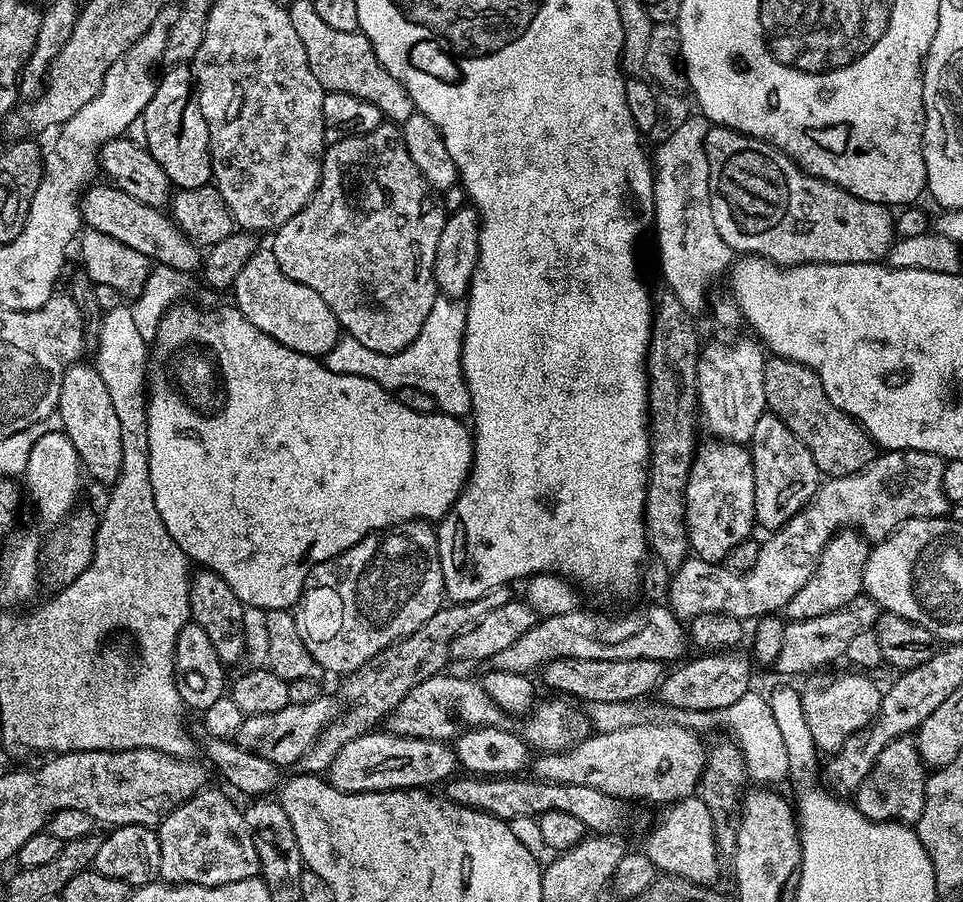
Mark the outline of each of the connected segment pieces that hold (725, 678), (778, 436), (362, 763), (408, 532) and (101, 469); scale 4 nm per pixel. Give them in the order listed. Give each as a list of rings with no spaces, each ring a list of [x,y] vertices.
[[[726,650],[713,654],[704,654],[702,658],[665,675],[658,689],[658,696],[665,705],[672,708],[696,711],[722,709],[736,703],[751,689],[749,655],[742,650]]]
[[[765,411],[764,416],[758,418],[758,426],[754,426],[750,451],[754,466],[756,524],[767,530],[779,530],[808,507],[808,501],[822,483],[822,474],[816,469],[814,458],[810,458],[810,450],[806,450],[804,443],[769,411]]]
[[[373,730],[364,736],[354,738],[338,750],[334,762],[329,766],[326,779],[333,788],[340,792],[350,794],[390,794],[399,788],[423,788],[436,786],[441,782],[447,782],[457,775],[456,750],[451,743],[442,740],[415,740],[405,736],[393,736],[384,730]]]
[[[409,520],[407,524],[385,531],[382,538],[369,534],[353,548],[347,548],[340,555],[315,565],[304,585],[304,593],[300,596],[294,615],[300,624],[306,650],[310,650],[314,659],[324,667],[325,673],[353,674],[391,644],[412,636],[428,619],[434,617],[445,600],[437,529],[424,520]]]
[[[77,362],[65,367],[64,381],[60,391],[58,411],[65,423],[63,433],[72,443],[72,451],[80,455],[80,463],[96,480],[101,480],[105,486],[115,484],[122,470],[122,426],[118,426],[118,414],[114,414],[114,405],[110,402],[110,394],[106,391],[106,382],[102,382],[99,372],[91,363]]]

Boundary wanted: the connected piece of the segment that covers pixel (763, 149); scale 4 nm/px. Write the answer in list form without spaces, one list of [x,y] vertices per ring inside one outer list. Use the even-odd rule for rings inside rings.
[[[712,126],[704,145],[710,166],[708,186],[714,224],[733,253],[763,256],[786,268],[796,264],[871,264],[883,261],[898,239],[894,212],[887,203],[863,200],[837,184],[813,176],[765,140],[743,136],[733,128]]]

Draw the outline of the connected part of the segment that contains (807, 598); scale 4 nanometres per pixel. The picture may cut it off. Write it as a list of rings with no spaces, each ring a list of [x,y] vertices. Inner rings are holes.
[[[841,530],[829,538],[825,544],[820,560],[811,578],[790,598],[790,602],[782,609],[789,621],[822,618],[822,614],[830,614],[842,606],[849,604],[854,597],[861,595],[864,588],[864,563],[870,560],[870,544],[855,530]]]

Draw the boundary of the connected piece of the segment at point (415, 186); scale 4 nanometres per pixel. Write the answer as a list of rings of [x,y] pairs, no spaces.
[[[381,122],[377,128],[366,134],[348,136],[344,140],[327,145],[322,157],[320,184],[316,187],[315,194],[309,198],[305,208],[298,214],[294,214],[294,218],[287,220],[281,228],[275,229],[273,236],[276,237],[270,244],[270,250],[282,274],[286,274],[286,278],[294,278],[294,282],[302,282],[302,286],[310,286],[310,290],[314,290],[314,294],[318,294],[318,298],[322,298],[322,302],[330,306],[334,318],[351,339],[362,342],[362,346],[367,346],[369,350],[389,356],[395,352],[401,352],[403,348],[414,343],[434,306],[438,295],[434,278],[434,254],[438,250],[438,238],[442,238],[442,226],[445,219],[443,203],[438,199],[437,193],[429,187],[426,178],[419,172],[410,154],[407,153],[401,129],[395,123]]]

